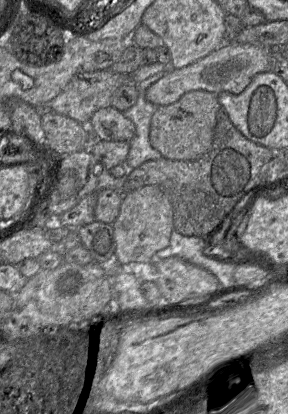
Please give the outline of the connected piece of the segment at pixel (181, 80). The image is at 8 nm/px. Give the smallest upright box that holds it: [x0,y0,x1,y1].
[145,42,271,106]

